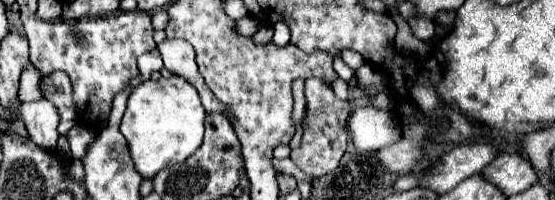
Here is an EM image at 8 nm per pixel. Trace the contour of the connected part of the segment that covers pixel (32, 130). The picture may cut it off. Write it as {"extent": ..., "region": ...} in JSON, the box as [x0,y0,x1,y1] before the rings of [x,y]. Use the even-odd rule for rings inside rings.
{"extent":[18,100,60,148],"region":[[[48,100],[22,103],[18,110],[22,122],[26,122],[30,138],[44,148],[56,148],[60,114],[56,106]]]}

